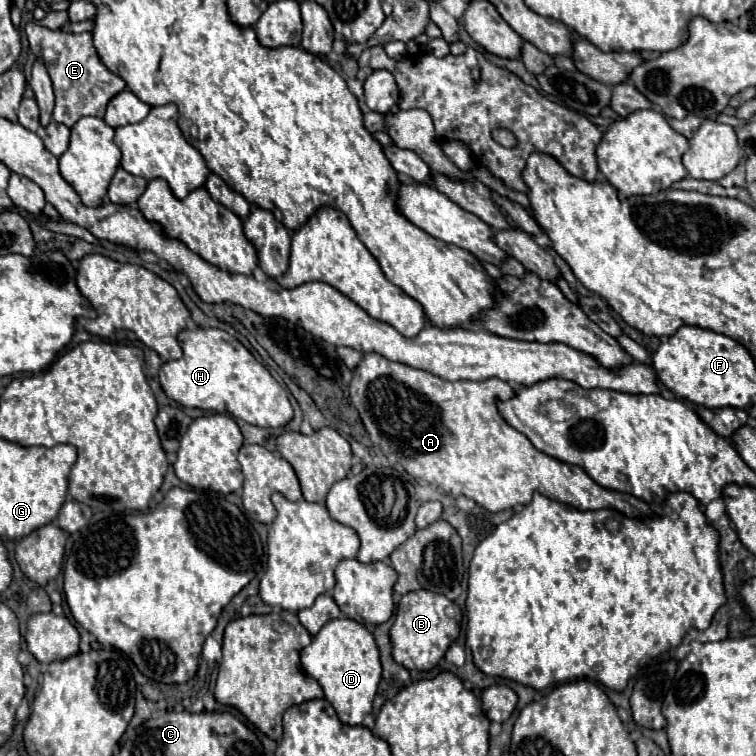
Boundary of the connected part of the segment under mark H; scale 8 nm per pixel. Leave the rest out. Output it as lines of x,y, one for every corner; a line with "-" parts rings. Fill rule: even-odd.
185,328
179,332
177,340
183,348
183,356
179,360
165,362
159,370
159,382
171,400
189,408
231,414
253,426
265,428
285,426
293,418
287,392
277,384
269,370
225,330

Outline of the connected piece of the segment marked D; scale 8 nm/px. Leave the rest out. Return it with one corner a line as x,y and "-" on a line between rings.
353,618
329,620
321,628
313,642
303,648
301,664
307,674
311,674
323,688
325,698
335,708
341,722
357,726
363,722
365,714
371,712
371,704
381,680
381,658
375,642
375,634
361,622

